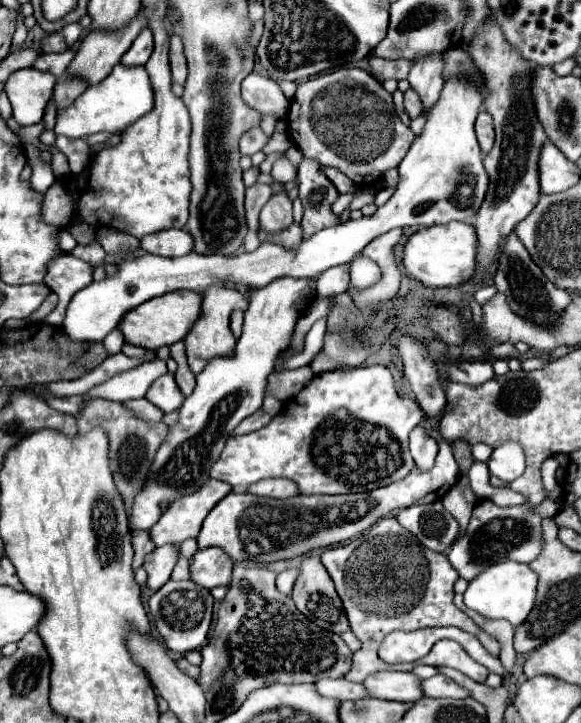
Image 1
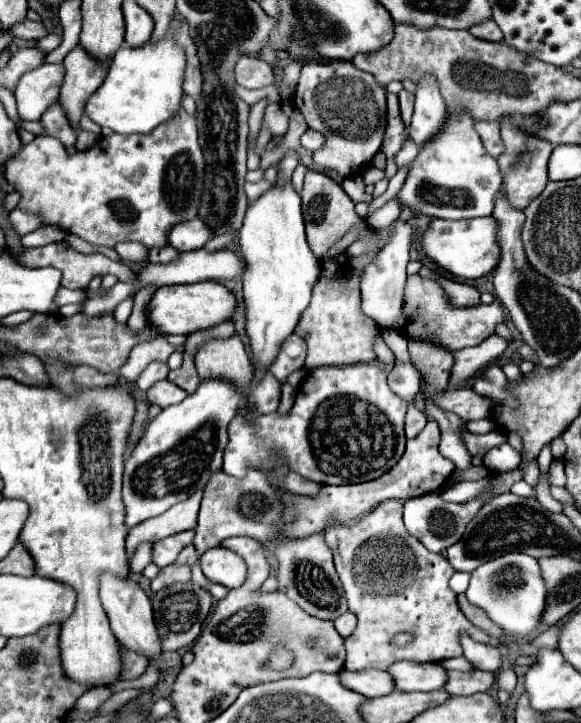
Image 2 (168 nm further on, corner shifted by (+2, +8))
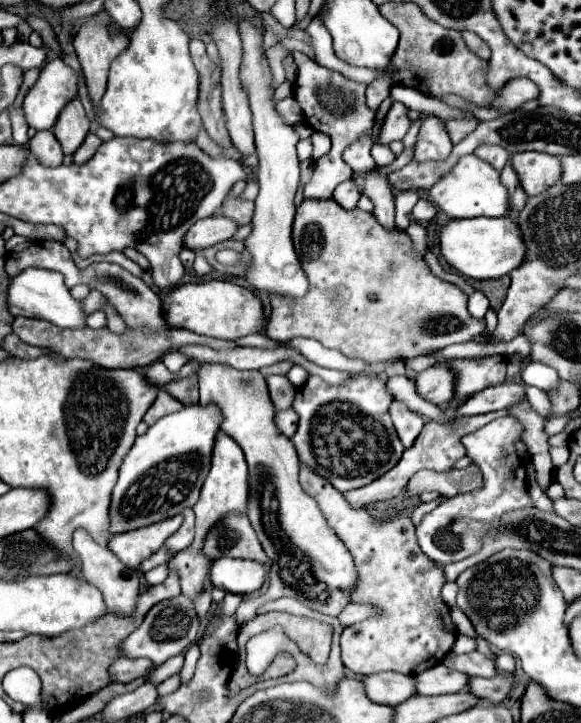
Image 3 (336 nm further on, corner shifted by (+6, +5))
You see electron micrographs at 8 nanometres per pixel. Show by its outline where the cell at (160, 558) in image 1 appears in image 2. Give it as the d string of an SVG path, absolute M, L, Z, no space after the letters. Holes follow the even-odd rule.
M187 530L187 532L181 532L177 536L169 536L169 538L163 538L159 542L153 544L153 564L159 566L159 568L165 568L169 564L173 564L179 556L179 552L193 542L193 536L195 536L195 530Z

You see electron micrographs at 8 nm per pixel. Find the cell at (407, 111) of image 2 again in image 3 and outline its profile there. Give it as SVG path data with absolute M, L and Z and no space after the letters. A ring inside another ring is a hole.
M393 103L393 107L389 109L389 113L383 119L383 125L379 129L379 137L377 143L381 145L389 145L391 141L399 141L403 139L403 135L407 133L411 121L407 117L407 107L403 103Z

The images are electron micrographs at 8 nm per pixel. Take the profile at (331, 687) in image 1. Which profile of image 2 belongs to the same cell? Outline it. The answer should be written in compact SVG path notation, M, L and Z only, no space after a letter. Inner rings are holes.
M343 670L343 672L339 672L339 680L345 688L349 688L357 694L363 694L365 698L385 696L395 690L391 676L381 670L361 670L361 672Z

